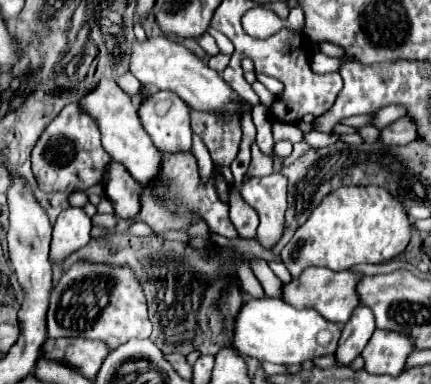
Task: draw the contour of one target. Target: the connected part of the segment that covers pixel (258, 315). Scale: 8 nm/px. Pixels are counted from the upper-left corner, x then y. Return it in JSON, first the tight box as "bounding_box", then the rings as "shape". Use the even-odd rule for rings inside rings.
{"bounding_box":[232,299,340,365],"shape":[[[248,299],[236,317],[232,345],[244,357],[256,357],[278,365],[302,365],[304,361],[334,353],[340,335],[340,325],[324,321],[324,317],[312,309],[294,309],[282,299]]]}

